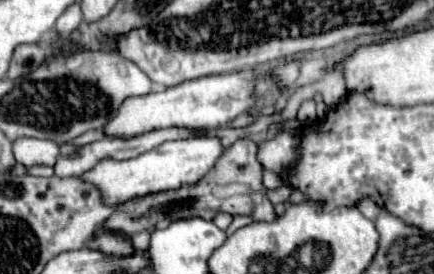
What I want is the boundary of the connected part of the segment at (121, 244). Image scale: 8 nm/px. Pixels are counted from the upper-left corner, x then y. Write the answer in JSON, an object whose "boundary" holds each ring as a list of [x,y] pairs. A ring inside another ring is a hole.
{"boundary":[[[99,233],[95,239],[87,241],[87,247],[101,249],[101,251],[115,253],[115,255],[131,255],[131,251],[133,251],[131,243],[127,243],[127,239],[123,239],[123,235],[115,235],[115,233]]]}

